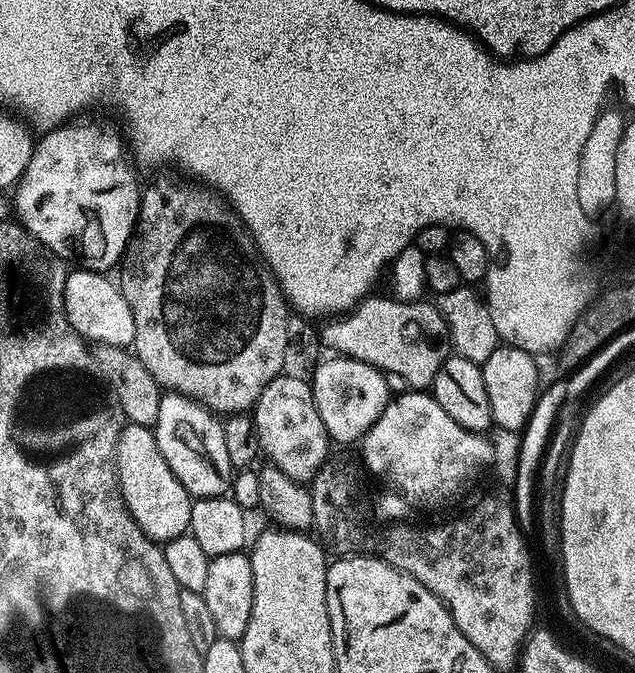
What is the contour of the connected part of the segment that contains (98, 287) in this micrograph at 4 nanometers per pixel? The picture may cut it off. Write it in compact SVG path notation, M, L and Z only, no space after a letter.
M100 270L72 272L64 276L64 311L77 332L89 342L105 345L132 346L136 342L134 314L119 287L107 280Z

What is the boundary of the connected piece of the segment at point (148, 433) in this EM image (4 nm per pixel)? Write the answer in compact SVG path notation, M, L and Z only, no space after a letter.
M131 422L125 425L124 430L120 430L118 434L116 456L122 487L132 516L151 540L167 542L175 536L185 535L191 522L193 497L189 496L166 458L162 456L155 431L146 425Z

